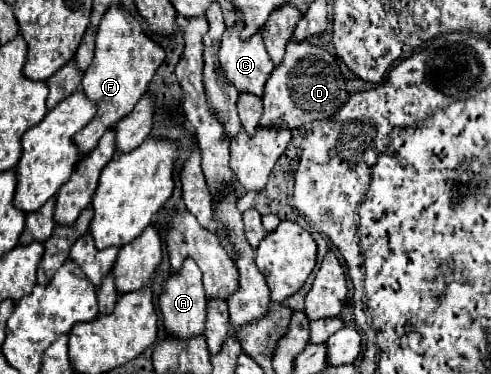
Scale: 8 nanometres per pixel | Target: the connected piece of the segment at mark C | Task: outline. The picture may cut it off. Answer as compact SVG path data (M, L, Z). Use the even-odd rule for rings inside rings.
M236 23L236 25L232 25L228 29L228 33L222 35L222 43L220 43L220 49L218 49L218 67L220 67L222 75L224 75L224 79L230 85L234 85L238 89L238 93L262 95L264 85L266 85L274 65L272 65L272 61L268 61L264 41L262 41L260 33L256 33L248 41L242 41L240 31L242 31L242 23Z

